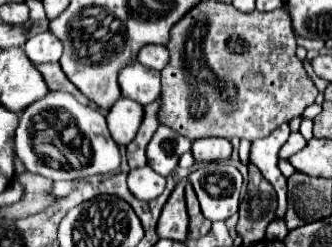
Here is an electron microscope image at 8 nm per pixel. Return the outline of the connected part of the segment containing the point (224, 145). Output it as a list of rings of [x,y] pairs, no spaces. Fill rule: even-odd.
[[[203,137],[193,141],[191,153],[195,157],[195,161],[199,163],[209,163],[209,161],[217,161],[217,159],[229,159],[233,151],[233,145],[229,139],[221,139],[221,137]]]

